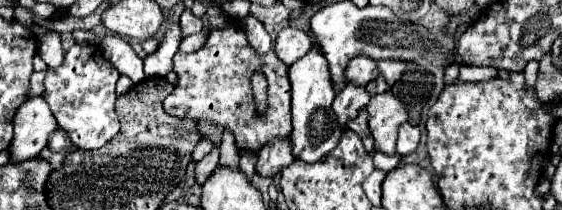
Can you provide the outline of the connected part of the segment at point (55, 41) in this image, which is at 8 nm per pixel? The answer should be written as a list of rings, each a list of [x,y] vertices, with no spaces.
[[[49,30],[41,40],[39,40],[39,56],[47,66],[59,66],[63,62],[63,48],[61,48],[61,38],[59,32]]]

